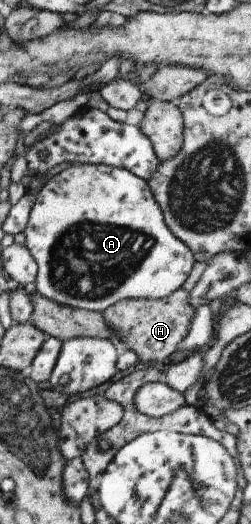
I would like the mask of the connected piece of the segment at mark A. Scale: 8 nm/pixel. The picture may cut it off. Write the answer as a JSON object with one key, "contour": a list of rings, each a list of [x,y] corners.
{"contour":[[[76,164],[51,177],[36,195],[36,200],[33,202],[24,233],[26,237],[25,245],[39,267],[33,288],[44,298],[71,309],[77,308],[79,310],[103,312],[104,309],[107,309],[123,298],[163,299],[187,283],[186,279],[187,277],[189,278],[193,263],[196,261],[194,253],[187,247],[187,244],[177,239],[165,223],[163,212],[155,199],[148,181],[137,177],[137,175],[128,169],[114,168],[105,164]]]}

